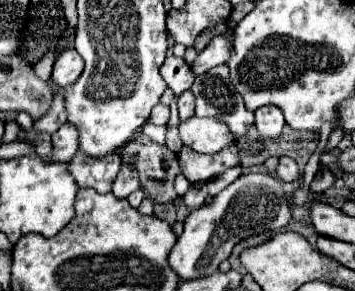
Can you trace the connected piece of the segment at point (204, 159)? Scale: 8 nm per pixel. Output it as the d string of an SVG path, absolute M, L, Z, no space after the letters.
M236 146L224 148L218 154L198 154L190 148L182 148L180 152L180 166L190 184L208 182L222 174L224 170L240 164L240 150Z

